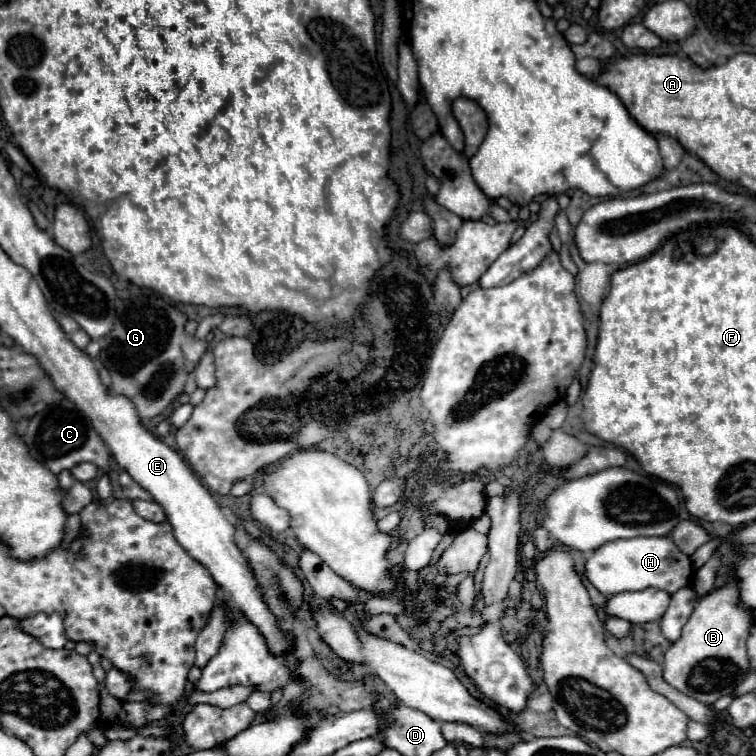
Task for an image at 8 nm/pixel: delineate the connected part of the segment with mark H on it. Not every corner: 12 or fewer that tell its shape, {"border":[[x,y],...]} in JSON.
{"border":[[669,537],[609,541],[585,563],[605,597],[691,583]]}

